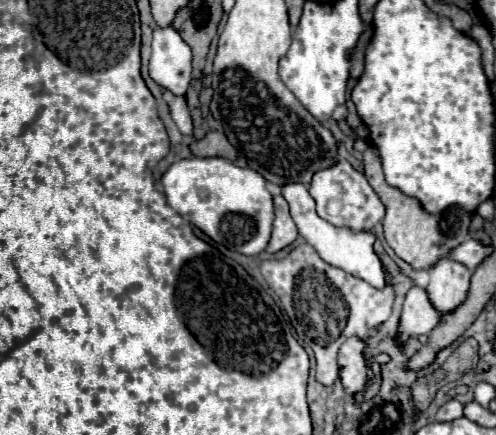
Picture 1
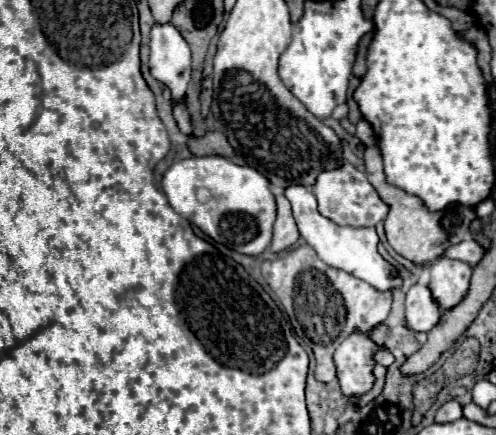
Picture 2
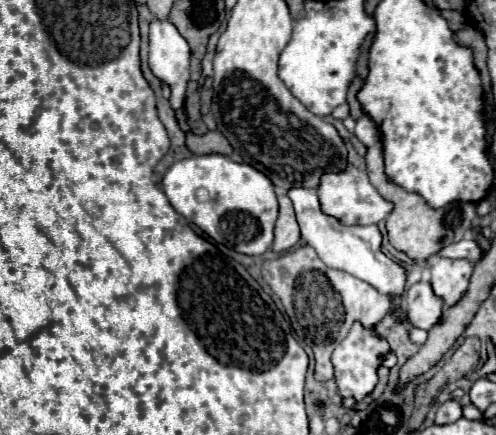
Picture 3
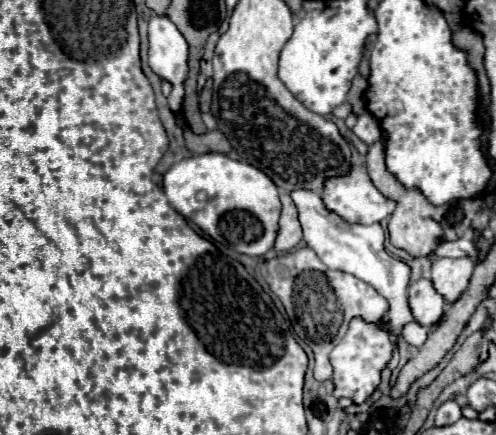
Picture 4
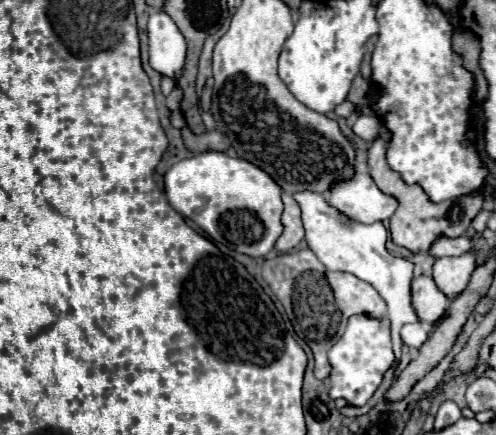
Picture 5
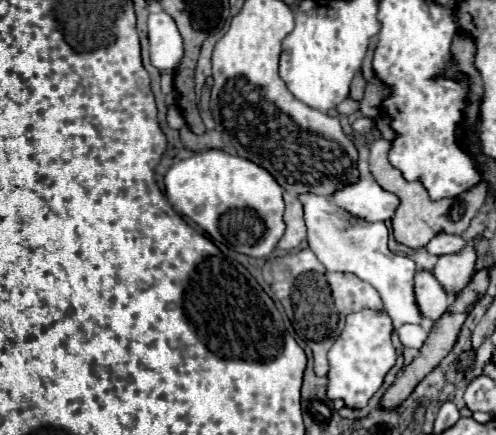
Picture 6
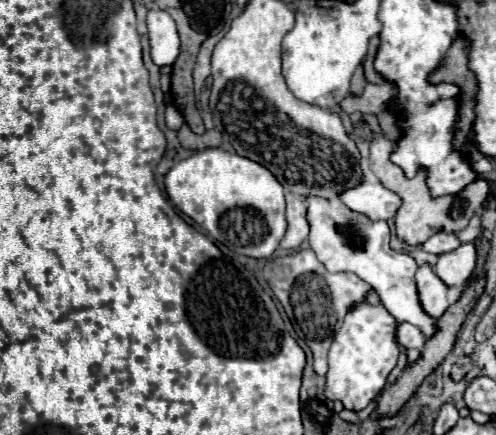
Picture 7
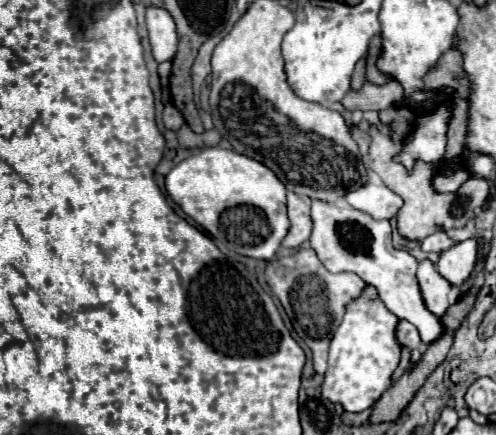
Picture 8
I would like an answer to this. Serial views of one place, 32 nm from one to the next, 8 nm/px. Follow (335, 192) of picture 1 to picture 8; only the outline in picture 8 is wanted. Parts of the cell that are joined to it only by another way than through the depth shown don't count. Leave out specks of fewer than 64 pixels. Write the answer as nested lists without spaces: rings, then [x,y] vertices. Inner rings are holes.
[[[370,172],[366,186],[348,192],[346,200],[354,208],[370,214],[374,220],[392,220],[404,204],[404,200],[392,192],[374,172]]]

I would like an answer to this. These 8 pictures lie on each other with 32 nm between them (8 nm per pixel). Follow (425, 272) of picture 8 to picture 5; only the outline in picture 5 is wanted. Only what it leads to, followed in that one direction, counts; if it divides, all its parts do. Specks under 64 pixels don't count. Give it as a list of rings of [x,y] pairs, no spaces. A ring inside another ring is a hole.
[[[422,274],[412,280],[412,304],[420,320],[436,322],[444,314],[448,306],[448,298],[444,296],[444,292],[436,288],[432,276]]]

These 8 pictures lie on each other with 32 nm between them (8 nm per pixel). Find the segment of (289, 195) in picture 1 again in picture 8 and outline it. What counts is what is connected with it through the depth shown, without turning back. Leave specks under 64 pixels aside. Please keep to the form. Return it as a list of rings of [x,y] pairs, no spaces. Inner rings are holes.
[[[312,200],[312,222],[314,230],[310,246],[330,272],[354,272],[366,284],[372,284],[392,314],[418,328],[422,344],[428,346],[446,332],[442,318],[432,316],[424,304],[420,284],[416,280],[418,260],[410,252],[396,250],[392,246],[392,226],[388,220],[372,220],[372,216],[352,208],[344,200],[334,204]]]

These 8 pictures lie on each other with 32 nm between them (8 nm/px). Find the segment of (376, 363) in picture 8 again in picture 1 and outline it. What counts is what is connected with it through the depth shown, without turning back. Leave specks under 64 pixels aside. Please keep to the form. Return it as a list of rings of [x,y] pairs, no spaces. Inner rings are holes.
[[[356,336],[348,338],[338,352],[340,380],[346,394],[358,394],[366,390],[368,368],[366,368],[366,340]]]

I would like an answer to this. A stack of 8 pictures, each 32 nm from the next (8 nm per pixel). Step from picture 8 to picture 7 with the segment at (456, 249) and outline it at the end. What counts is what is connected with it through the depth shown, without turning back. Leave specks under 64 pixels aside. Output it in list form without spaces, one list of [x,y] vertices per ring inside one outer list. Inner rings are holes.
[[[464,242],[460,248],[440,254],[438,264],[434,266],[434,272],[450,286],[450,288],[462,288],[476,266],[476,248],[474,242]]]

